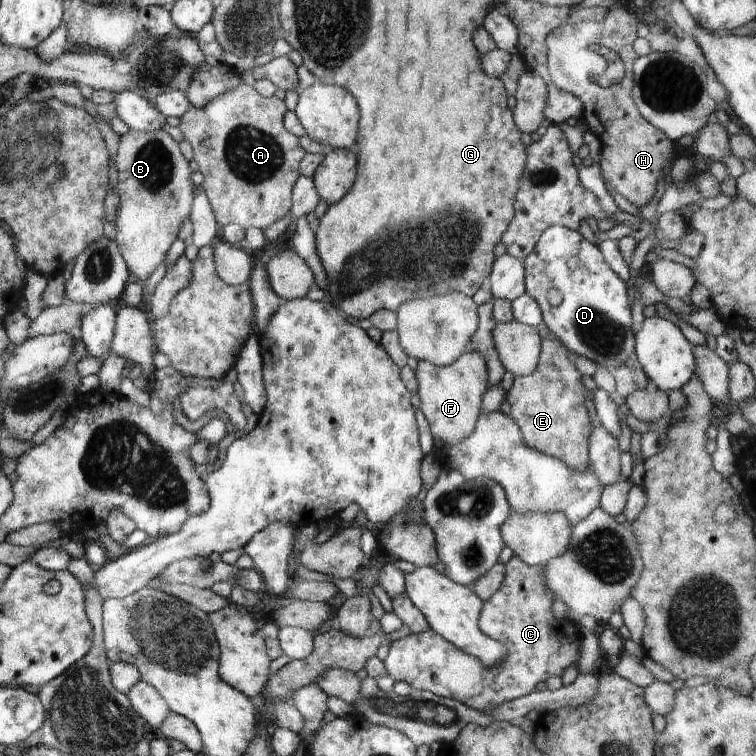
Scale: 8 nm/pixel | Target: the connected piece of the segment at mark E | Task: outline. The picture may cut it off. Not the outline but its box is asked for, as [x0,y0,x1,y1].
[506,337,596,470]

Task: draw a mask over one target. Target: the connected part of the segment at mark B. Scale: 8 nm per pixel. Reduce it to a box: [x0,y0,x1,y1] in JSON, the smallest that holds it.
[113,128,195,284]

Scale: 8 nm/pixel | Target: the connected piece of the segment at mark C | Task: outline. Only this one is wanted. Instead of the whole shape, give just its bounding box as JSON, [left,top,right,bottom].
[385,555,581,713]

